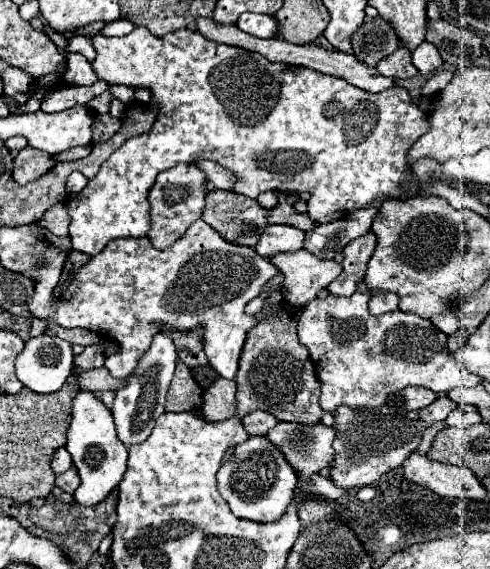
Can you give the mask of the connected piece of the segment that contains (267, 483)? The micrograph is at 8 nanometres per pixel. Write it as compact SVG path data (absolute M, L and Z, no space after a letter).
M250 437L248 441L236 445L232 459L220 467L216 479L218 489L230 505L232 513L240 519L258 523L278 521L284 515L298 481L294 469L290 463L286 463L286 457L282 457L282 451L278 451L278 447L272 447L272 443L264 437Z

